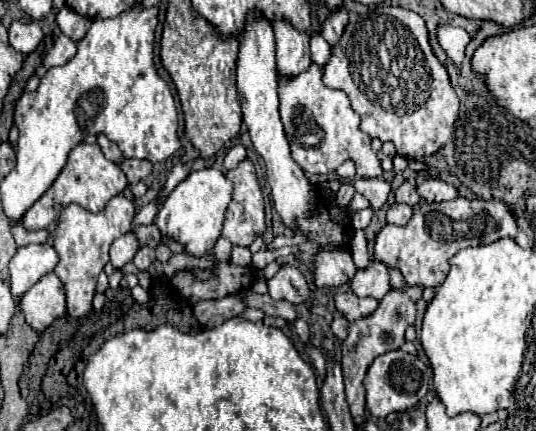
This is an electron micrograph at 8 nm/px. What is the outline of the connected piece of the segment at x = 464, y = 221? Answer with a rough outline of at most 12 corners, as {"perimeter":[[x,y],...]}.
{"perimeter":[[502,200],[418,202],[386,224],[374,258],[436,288],[468,246],[514,238]]}

